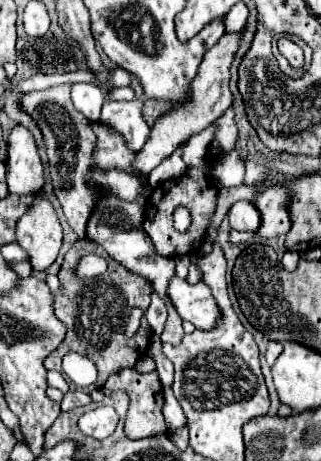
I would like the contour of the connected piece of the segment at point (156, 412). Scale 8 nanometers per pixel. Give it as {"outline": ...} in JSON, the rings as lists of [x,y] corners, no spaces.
{"outline":[[[123,368],[115,374],[109,376],[105,382],[105,388],[111,390],[123,390],[129,396],[129,410],[127,410],[127,420],[125,420],[125,434],[131,440],[141,440],[141,438],[151,438],[159,434],[167,434],[167,424],[163,420],[161,408],[163,408],[163,390],[157,372],[149,374],[137,374],[131,368]]]}

